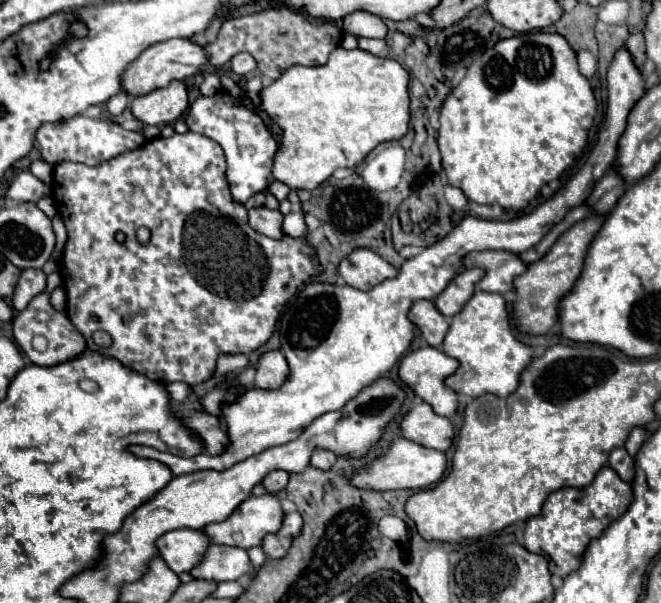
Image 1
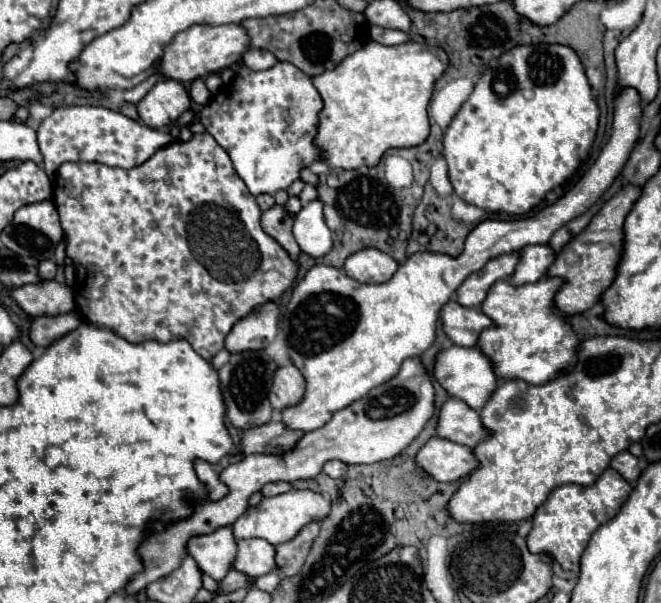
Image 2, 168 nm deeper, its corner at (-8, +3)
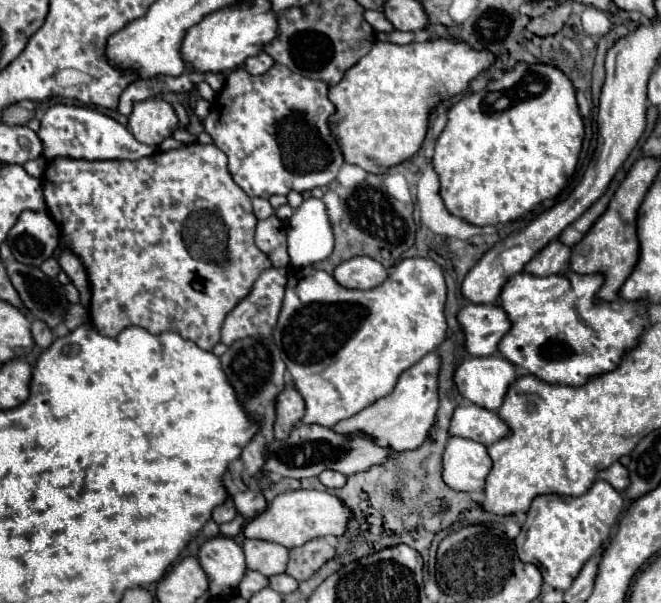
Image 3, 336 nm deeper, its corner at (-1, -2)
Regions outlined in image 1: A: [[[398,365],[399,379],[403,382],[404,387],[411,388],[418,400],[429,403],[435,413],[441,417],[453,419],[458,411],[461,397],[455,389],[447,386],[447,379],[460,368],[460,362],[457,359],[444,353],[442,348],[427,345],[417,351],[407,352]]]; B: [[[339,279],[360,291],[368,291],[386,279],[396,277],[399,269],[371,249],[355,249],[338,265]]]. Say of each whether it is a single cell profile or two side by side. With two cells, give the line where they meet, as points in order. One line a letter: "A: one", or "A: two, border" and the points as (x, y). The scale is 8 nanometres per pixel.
A: one
B: one

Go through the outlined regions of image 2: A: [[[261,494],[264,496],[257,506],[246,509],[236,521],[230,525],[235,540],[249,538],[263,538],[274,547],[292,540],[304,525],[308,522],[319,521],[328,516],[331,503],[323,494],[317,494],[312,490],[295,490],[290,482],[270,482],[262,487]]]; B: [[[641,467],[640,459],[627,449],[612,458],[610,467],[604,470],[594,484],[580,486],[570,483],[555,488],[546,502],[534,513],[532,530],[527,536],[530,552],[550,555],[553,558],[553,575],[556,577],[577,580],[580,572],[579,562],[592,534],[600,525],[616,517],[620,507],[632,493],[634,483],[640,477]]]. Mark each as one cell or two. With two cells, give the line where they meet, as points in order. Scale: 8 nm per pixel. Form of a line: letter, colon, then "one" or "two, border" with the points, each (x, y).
A: two, border (292, 489), (278, 493), (264, 497)
B: two, border (610, 467), (616, 469), (633, 484)

